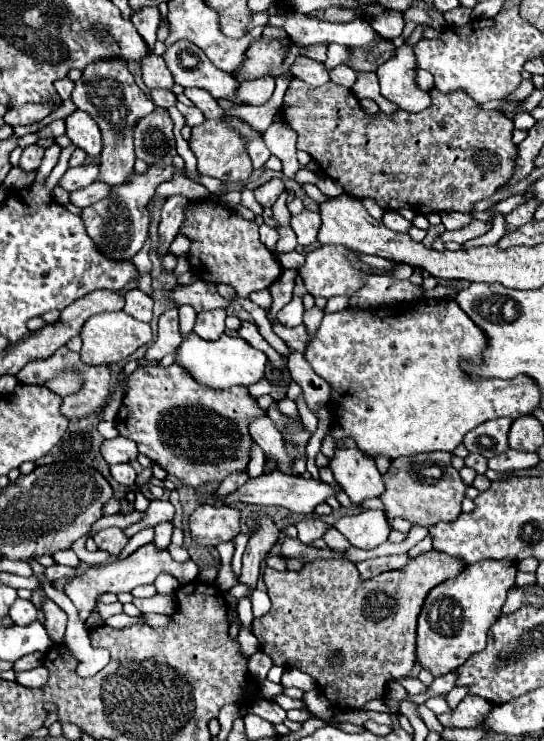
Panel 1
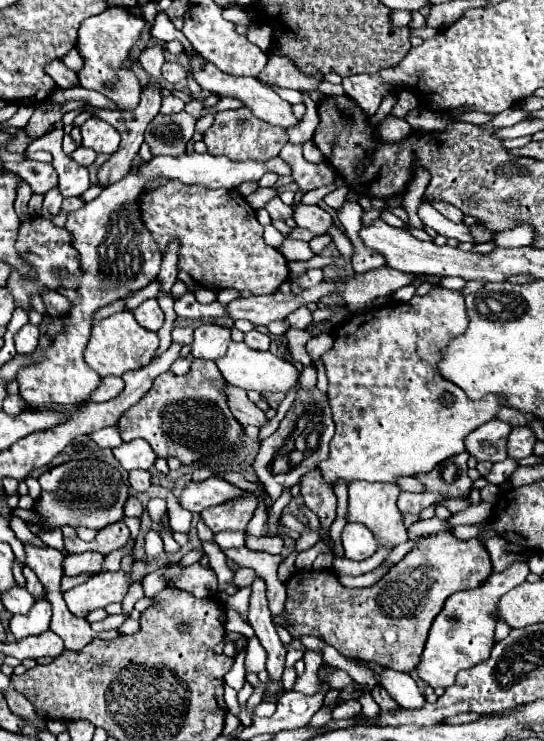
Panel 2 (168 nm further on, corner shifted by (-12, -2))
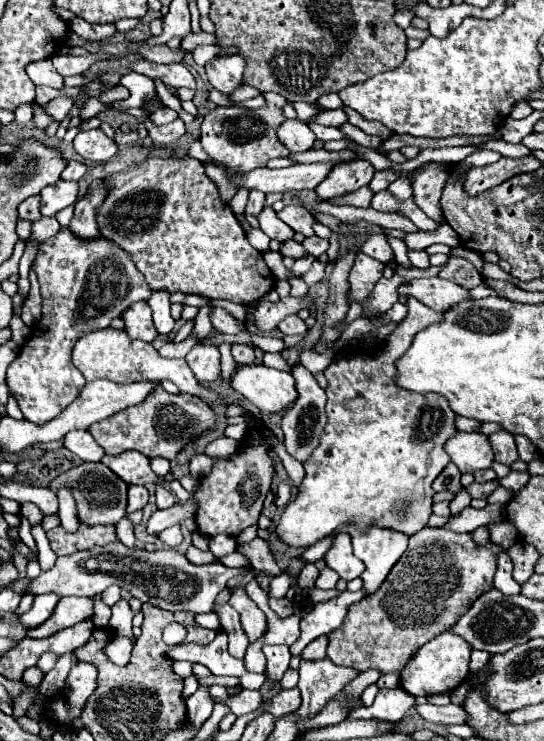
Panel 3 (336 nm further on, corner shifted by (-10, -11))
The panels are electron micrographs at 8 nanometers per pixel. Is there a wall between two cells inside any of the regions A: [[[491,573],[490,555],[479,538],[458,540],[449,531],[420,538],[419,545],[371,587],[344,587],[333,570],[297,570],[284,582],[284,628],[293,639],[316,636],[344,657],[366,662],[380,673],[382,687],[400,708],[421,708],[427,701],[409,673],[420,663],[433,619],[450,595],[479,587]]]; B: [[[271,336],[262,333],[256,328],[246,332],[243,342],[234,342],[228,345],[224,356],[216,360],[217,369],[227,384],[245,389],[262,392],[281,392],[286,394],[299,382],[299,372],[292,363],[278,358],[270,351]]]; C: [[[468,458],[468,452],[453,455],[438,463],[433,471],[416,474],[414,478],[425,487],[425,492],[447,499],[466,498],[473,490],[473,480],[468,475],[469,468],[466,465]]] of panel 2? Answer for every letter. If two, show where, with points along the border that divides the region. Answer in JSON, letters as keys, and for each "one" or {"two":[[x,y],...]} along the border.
{"A":{"two":[[366,662],[376,662],[382,666],[408,674]]},"B":{"two":[[243,342],[257,350],[268,351]]},"C":"one"}

